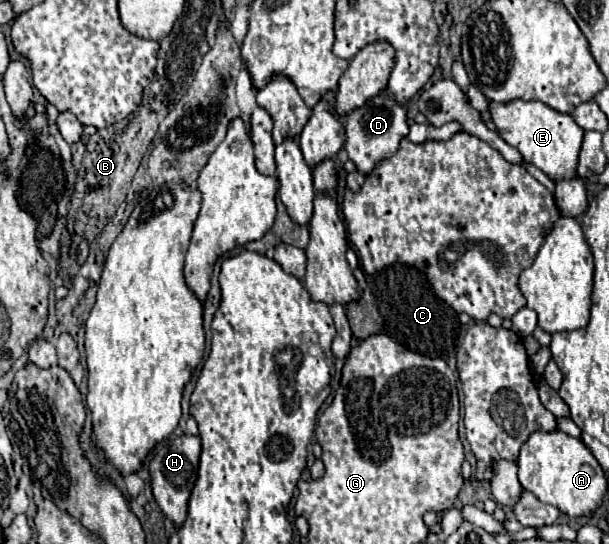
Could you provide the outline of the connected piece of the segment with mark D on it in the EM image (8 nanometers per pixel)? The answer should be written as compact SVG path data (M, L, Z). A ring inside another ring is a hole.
M380 92L372 100L368 100L364 106L356 108L346 122L346 152L350 160L356 164L356 168L362 174L370 174L372 168L386 156L392 156L398 150L400 140L408 134L408 122L406 122L406 106L398 104L394 96L388 92Z

